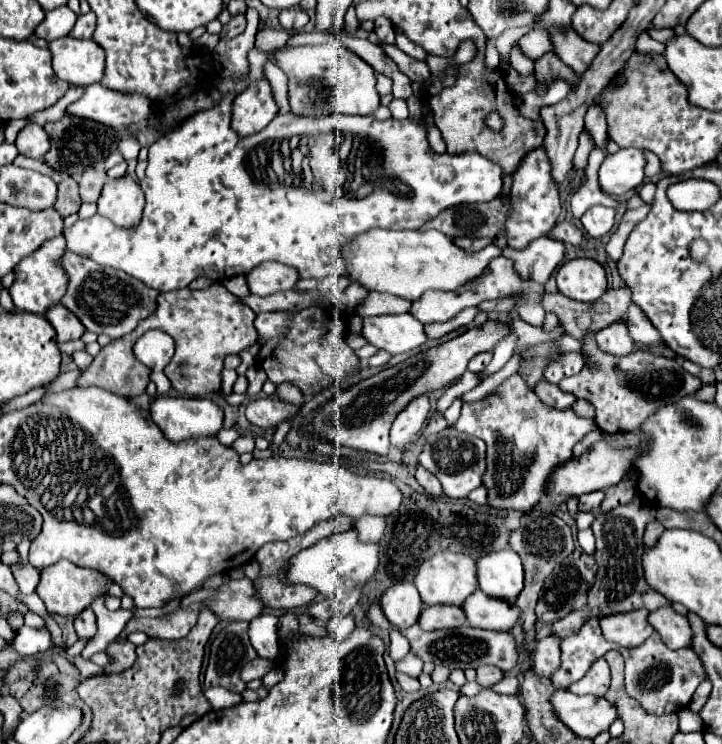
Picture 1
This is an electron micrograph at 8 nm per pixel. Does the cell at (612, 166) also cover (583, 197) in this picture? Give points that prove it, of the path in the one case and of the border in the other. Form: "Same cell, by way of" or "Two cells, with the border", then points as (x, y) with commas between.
Two cells, with the border (607, 153), (606, 159), (602, 162), (602, 165), (598, 170), (599, 183), (602, 187), (602, 190), (606, 194), (609, 194), (610, 196), (620, 199)

